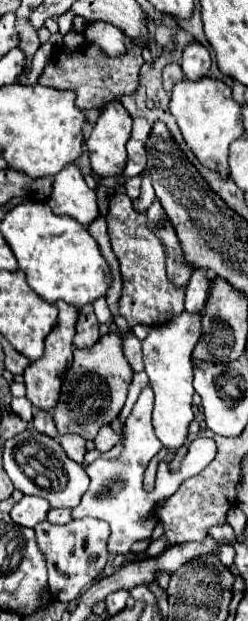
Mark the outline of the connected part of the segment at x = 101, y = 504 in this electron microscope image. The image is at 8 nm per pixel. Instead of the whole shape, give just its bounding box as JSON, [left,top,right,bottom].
[73,386,163,554]

